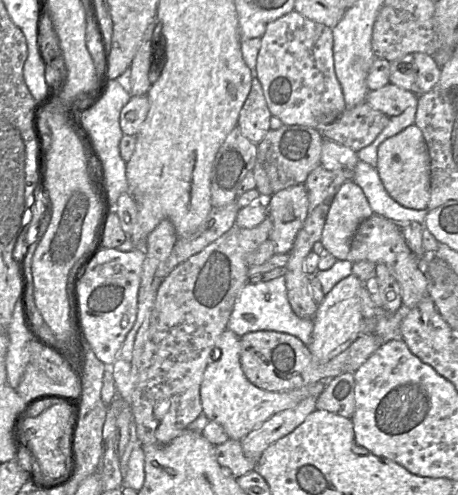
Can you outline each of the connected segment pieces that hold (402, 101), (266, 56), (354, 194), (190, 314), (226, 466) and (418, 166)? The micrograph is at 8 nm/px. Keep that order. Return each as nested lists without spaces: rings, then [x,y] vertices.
[[[389,83],[380,89],[369,91],[365,102],[391,118],[402,114],[408,107],[417,105],[418,97],[410,91]]]
[[[295,10],[267,24],[261,37],[256,76],[271,115],[279,118],[284,125],[304,125],[321,130],[336,120],[346,108],[342,88],[334,70],[332,29]]]
[[[353,180],[346,181],[335,195],[322,231],[321,246],[337,260],[346,260],[351,240],[359,225],[374,214],[363,190]]]
[[[267,216],[262,223],[254,228],[246,229],[233,225],[226,233],[224,233],[217,240],[206,246],[199,253],[191,256],[186,261],[178,264],[161,282],[154,306],[150,317],[150,325],[147,332],[147,337],[143,346],[141,357],[139,358],[139,368],[137,371],[137,384],[133,390],[131,398],[131,410],[133,413],[134,421],[136,424],[136,434],[141,444],[155,444],[155,445],[168,445],[176,437],[178,437],[189,425],[202,414],[202,404],[200,400],[200,385],[204,371],[207,364],[213,361],[210,353],[216,347],[216,342],[222,332],[227,329],[227,323],[231,315],[234,303],[246,283],[249,282],[248,269],[248,256],[253,253],[260,244],[269,239],[270,232],[273,224],[271,219]]]
[[[229,439],[215,446],[215,456],[222,468],[235,479],[255,470],[256,463],[248,458],[239,440]]]
[[[416,124],[380,144],[377,170],[384,188],[397,203],[410,209],[427,209],[431,196],[430,156],[422,131]]]

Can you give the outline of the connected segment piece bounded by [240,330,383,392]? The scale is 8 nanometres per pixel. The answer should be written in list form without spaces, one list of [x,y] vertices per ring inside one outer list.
[[[254,331],[240,337],[240,364],[246,378],[258,388],[272,392],[289,391],[317,382],[327,382],[344,373],[354,374],[382,343],[373,332],[365,332],[343,352],[321,363],[295,336],[276,331]]]

